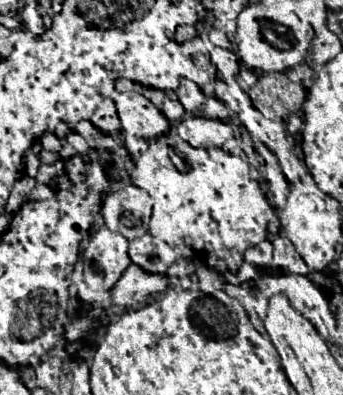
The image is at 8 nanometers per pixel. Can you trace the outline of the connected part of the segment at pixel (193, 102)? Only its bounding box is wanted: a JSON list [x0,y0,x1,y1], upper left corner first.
[176,80,202,114]

